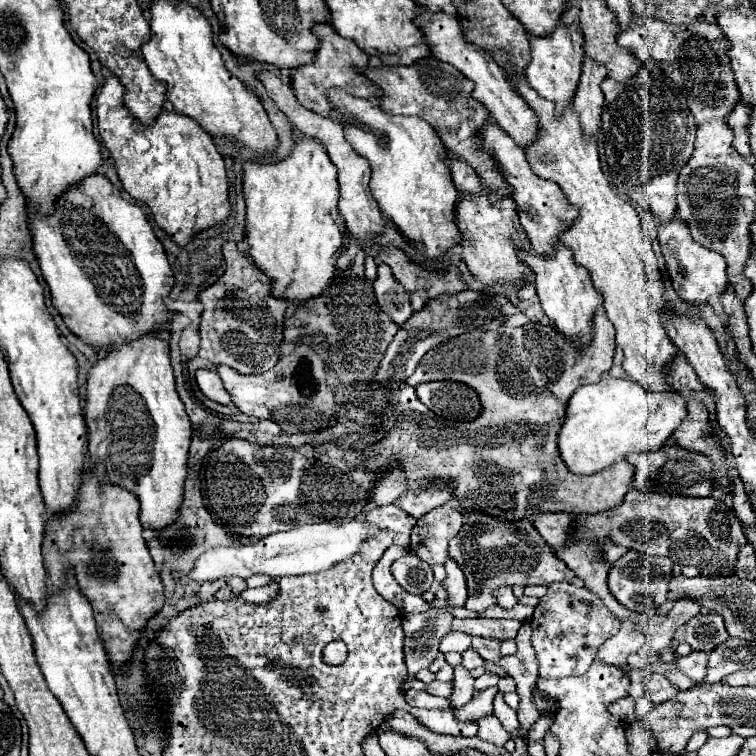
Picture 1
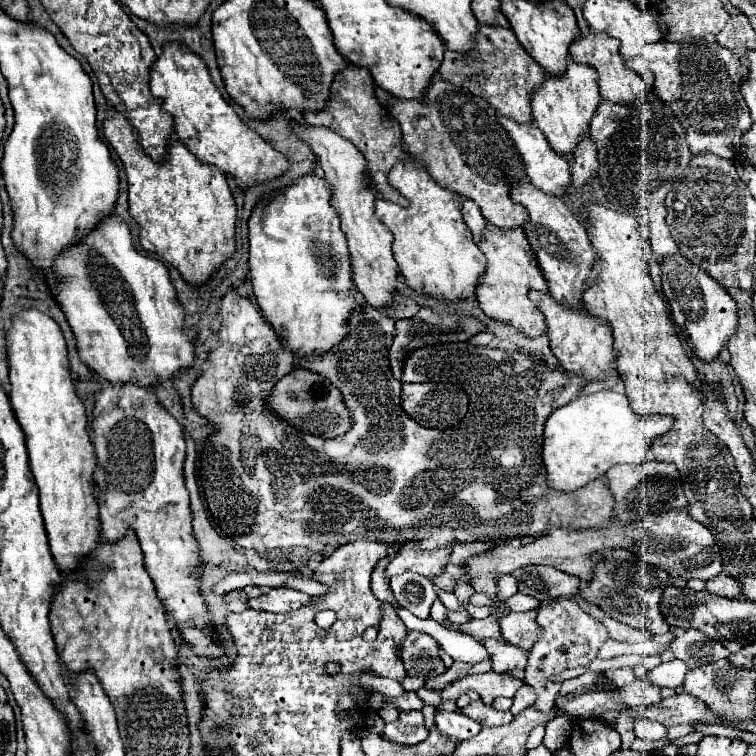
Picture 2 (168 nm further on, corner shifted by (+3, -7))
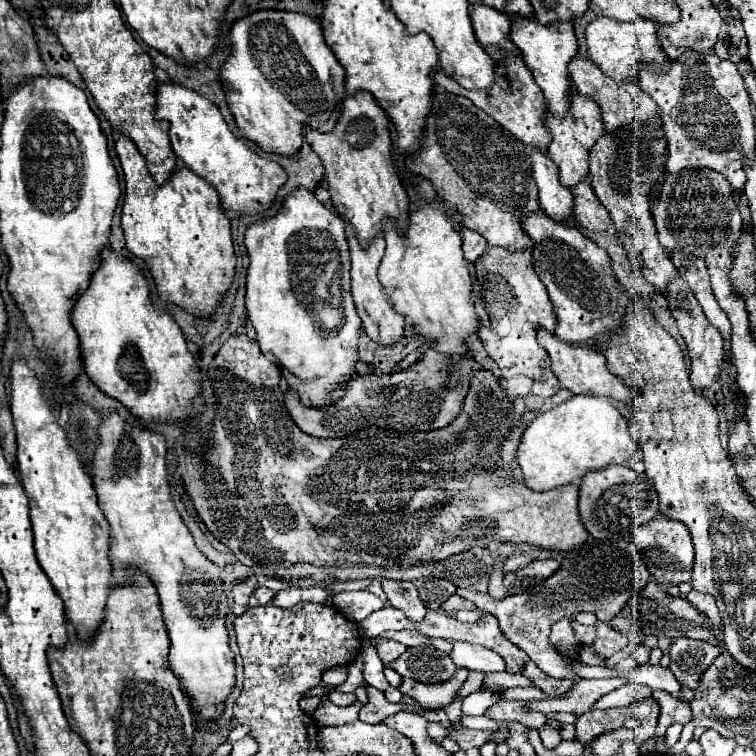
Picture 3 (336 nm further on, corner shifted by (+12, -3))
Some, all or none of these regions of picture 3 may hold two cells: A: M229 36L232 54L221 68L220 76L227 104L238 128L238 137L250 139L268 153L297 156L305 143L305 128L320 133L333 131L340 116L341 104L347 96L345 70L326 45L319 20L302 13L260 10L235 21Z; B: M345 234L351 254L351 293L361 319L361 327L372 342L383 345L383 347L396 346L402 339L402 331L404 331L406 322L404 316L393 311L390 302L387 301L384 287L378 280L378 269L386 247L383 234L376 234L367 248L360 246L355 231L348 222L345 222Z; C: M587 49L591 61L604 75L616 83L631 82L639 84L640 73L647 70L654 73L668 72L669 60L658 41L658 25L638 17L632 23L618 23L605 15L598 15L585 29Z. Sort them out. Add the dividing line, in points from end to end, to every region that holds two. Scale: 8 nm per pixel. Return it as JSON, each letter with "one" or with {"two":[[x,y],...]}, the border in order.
{"A":"one","B":"one","C":"one"}

